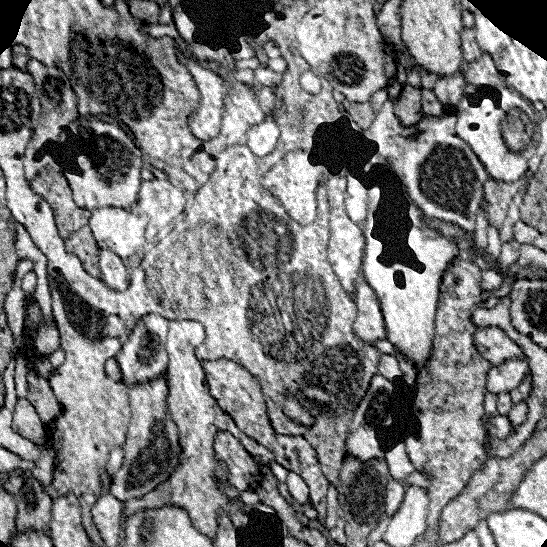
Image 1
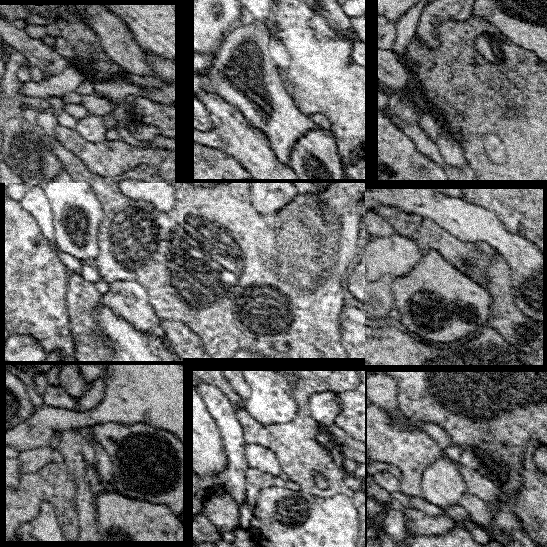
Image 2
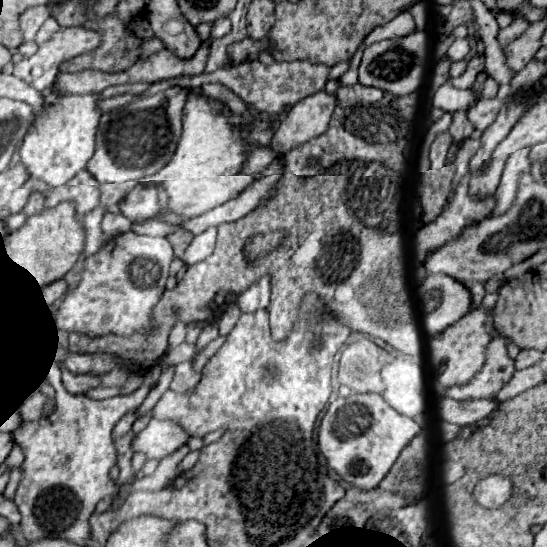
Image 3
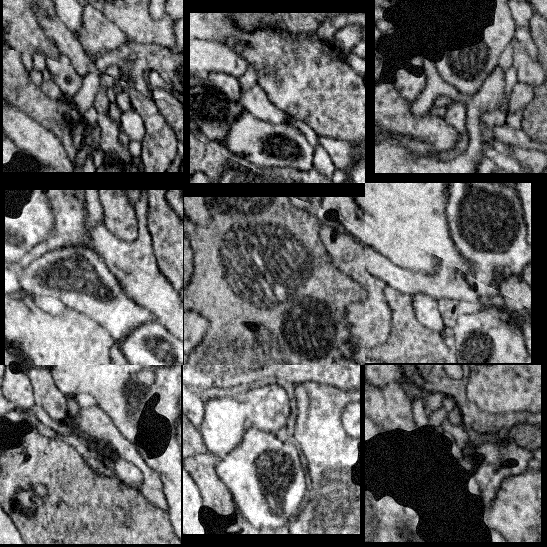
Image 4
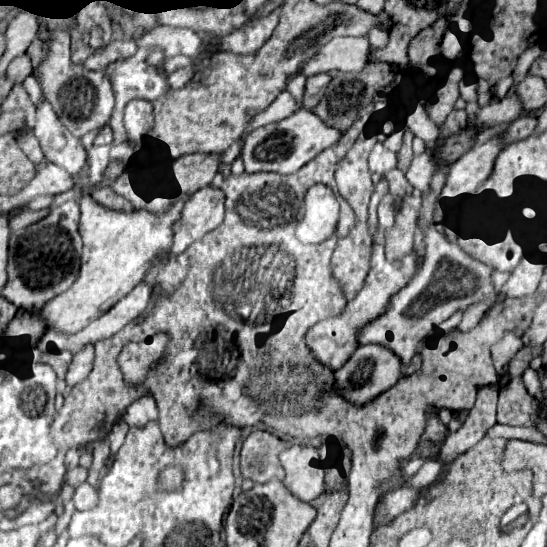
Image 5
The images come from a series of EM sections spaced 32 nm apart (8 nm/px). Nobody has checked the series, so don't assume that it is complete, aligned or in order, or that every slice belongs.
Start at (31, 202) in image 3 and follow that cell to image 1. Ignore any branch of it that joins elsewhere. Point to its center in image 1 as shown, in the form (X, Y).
(470, 51)

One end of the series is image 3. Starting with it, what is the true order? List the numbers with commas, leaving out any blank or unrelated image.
3, 5, 2, 4, 1

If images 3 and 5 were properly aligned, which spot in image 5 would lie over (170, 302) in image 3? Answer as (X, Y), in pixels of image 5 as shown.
(60, 424)

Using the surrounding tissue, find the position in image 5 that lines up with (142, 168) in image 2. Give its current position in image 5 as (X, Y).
(349, 215)

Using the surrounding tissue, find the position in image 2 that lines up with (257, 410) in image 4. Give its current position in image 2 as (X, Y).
(371, 286)

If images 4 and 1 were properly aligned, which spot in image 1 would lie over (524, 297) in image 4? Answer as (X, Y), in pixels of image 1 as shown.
(410, 101)

